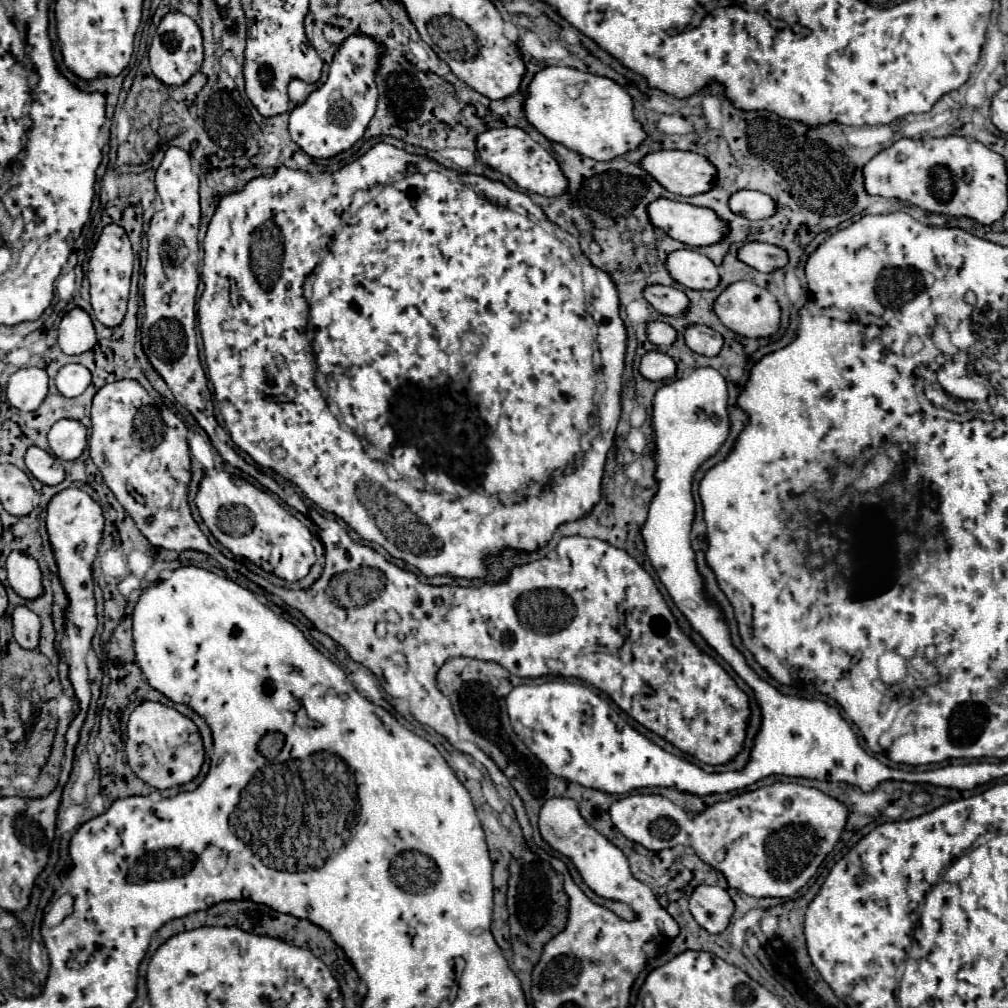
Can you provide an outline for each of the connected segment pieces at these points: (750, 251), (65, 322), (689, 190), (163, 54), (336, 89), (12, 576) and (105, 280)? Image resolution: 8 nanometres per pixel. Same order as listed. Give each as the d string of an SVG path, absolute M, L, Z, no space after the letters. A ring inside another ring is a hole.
M759 241L741 245L741 249L737 251L737 259L761 273L771 273L787 265L787 253L783 249L769 243L759 243Z
M75 307L69 311L59 325L59 347L67 355L81 355L89 351L97 343L95 329L91 323L91 317Z
M653 151L641 159L641 167L661 187L685 197L709 191L715 179L715 167L691 151Z
M179 11L167 13L161 19L149 47L149 63L153 75L165 85L183 85L195 71L199 71L201 61L203 61L203 45L201 45L201 31L197 23Z
M351 35L339 47L327 81L309 95L303 105L297 105L291 111L289 135L291 139L313 159L335 157L351 149L365 133L375 107L377 107L377 87L375 87L375 67L383 47L373 39L363 35ZM341 97L345 101L341 101Z
M11 551L7 557L7 581L23 599L37 599L43 593L37 561L21 551Z
M107 225L89 259L89 283L91 283L91 307L105 327L119 327L123 323L129 299L129 283L133 271L133 249L127 233L119 225Z

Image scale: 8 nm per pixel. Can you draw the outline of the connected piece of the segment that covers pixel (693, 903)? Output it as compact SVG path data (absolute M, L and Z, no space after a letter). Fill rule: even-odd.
M699 885L689 899L689 911L705 931L721 933L729 925L735 905L723 887Z

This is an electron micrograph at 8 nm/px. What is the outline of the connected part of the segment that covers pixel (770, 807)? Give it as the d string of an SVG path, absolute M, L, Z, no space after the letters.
M776 782L757 791L707 807L693 819L667 797L627 795L611 809L613 825L649 851L675 845L693 847L699 859L719 869L729 887L751 897L789 897L801 889L835 847L847 821L847 809L837 799L813 787Z

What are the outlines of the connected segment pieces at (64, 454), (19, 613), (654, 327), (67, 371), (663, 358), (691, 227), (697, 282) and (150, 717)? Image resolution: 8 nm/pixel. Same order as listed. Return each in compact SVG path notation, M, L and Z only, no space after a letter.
M59 419L49 429L49 447L59 459L77 459L87 445L87 429L75 419Z
M17 605L11 613L11 623L13 623L13 637L23 649L35 649L39 643L39 629L41 621L37 613L33 613L25 605Z
M651 321L647 323L647 337L657 347L669 347L675 341L677 331L663 321Z
M65 365L55 377L55 385L63 397L79 397L91 383L91 373L83 365Z
M649 351L641 357L639 373L649 381L663 381L675 375L675 361L663 351Z
M655 199L649 203L647 213L655 227L691 247L711 245L727 235L727 223L723 223L715 211L705 207L671 199Z
M693 249L669 253L665 267L677 283L689 289L713 289L719 283L717 267L705 255Z
M143 701L127 723L127 762L133 773L155 789L169 789L195 779L203 765L203 743L191 719L173 707Z

